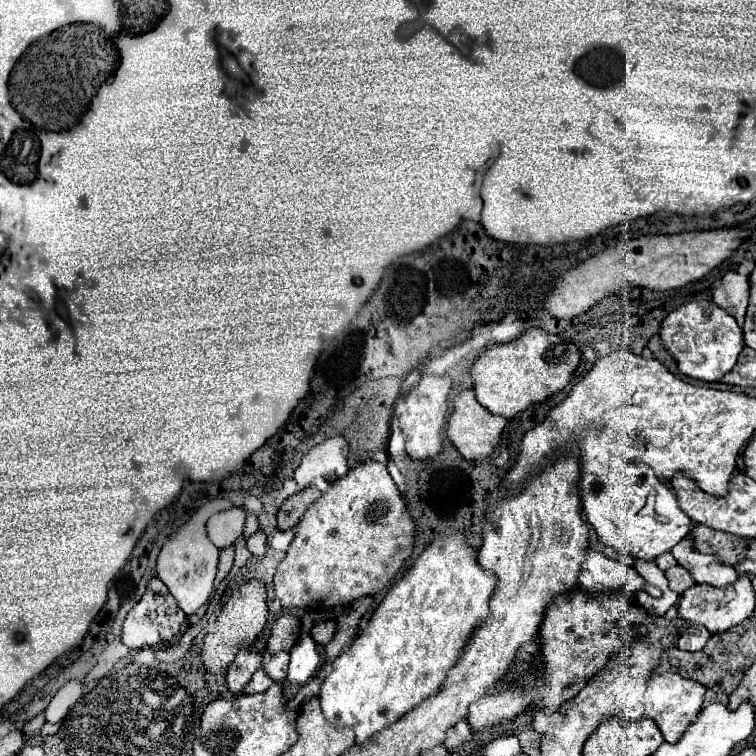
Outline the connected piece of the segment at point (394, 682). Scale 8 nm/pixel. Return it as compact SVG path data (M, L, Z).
M453 530L441 532L423 554L411 564L411 568L391 586L383 602L375 608L367 626L355 636L339 658L333 660L327 678L321 684L321 710L325 718L339 726L355 728L355 742L361 744L375 732L397 722L405 712L417 706L423 698L435 694L441 688L447 670L455 664L463 650L467 636L489 614L489 596L495 588L491 570L483 570L477 562L475 550L467 540Z

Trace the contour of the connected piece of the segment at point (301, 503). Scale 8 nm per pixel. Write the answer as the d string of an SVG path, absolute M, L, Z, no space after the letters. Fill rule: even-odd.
M307 486L301 492L289 496L277 512L277 528L289 530L291 526L295 526L299 518L305 514L305 510L309 508L309 504L313 504L319 496L321 492L317 490L317 486Z

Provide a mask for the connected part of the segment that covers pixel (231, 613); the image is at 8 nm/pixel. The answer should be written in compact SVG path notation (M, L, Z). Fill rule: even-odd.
M249 580L249 582L243 582L243 584L235 586L225 596L225 604L221 600L209 616L207 616L207 610L205 610L205 616L203 616L201 622L211 628L211 632L203 640L201 660L211 674L217 674L213 670L223 670L225 672L227 666L231 664L233 656L237 654L237 650L245 644L251 644L261 634L261 630L267 622L267 590L265 590L265 584L259 582L259 580Z

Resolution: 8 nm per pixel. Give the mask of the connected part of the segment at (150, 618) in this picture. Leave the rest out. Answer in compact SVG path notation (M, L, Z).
M153 576L147 584L143 598L129 610L123 622L123 644L129 648L145 648L145 646L155 646L159 642L167 642L179 634L183 620L185 620L185 614L175 602L173 594L157 576Z

